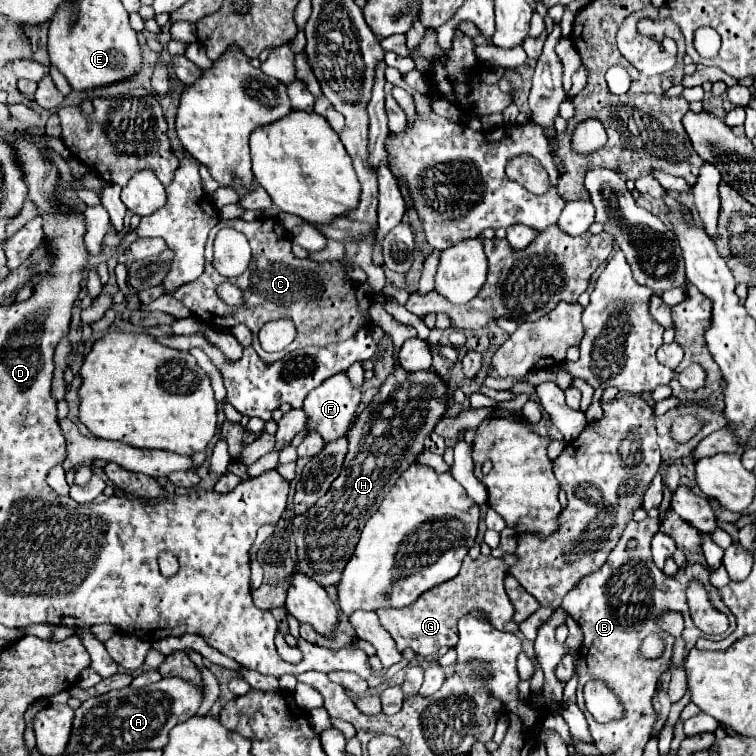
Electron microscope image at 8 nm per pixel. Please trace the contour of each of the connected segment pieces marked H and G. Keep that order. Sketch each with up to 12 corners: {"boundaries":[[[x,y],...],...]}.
{"boundaries":[[[376,294],[394,372],[348,432],[346,468],[296,516],[296,572],[336,586],[364,524],[442,420],[446,380],[396,358],[416,336]],[[466,556],[408,608],[378,608],[400,652],[456,646],[460,616],[516,632],[508,566]]]}

